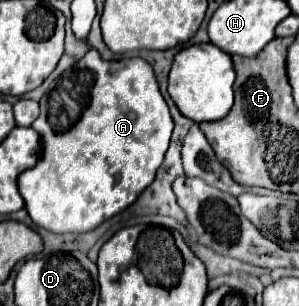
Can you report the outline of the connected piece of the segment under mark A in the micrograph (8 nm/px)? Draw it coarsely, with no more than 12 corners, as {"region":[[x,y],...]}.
{"region":[[142,58],[84,64],[96,88],[67,132],[32,128],[30,218],[90,232],[160,168],[174,128]]}

